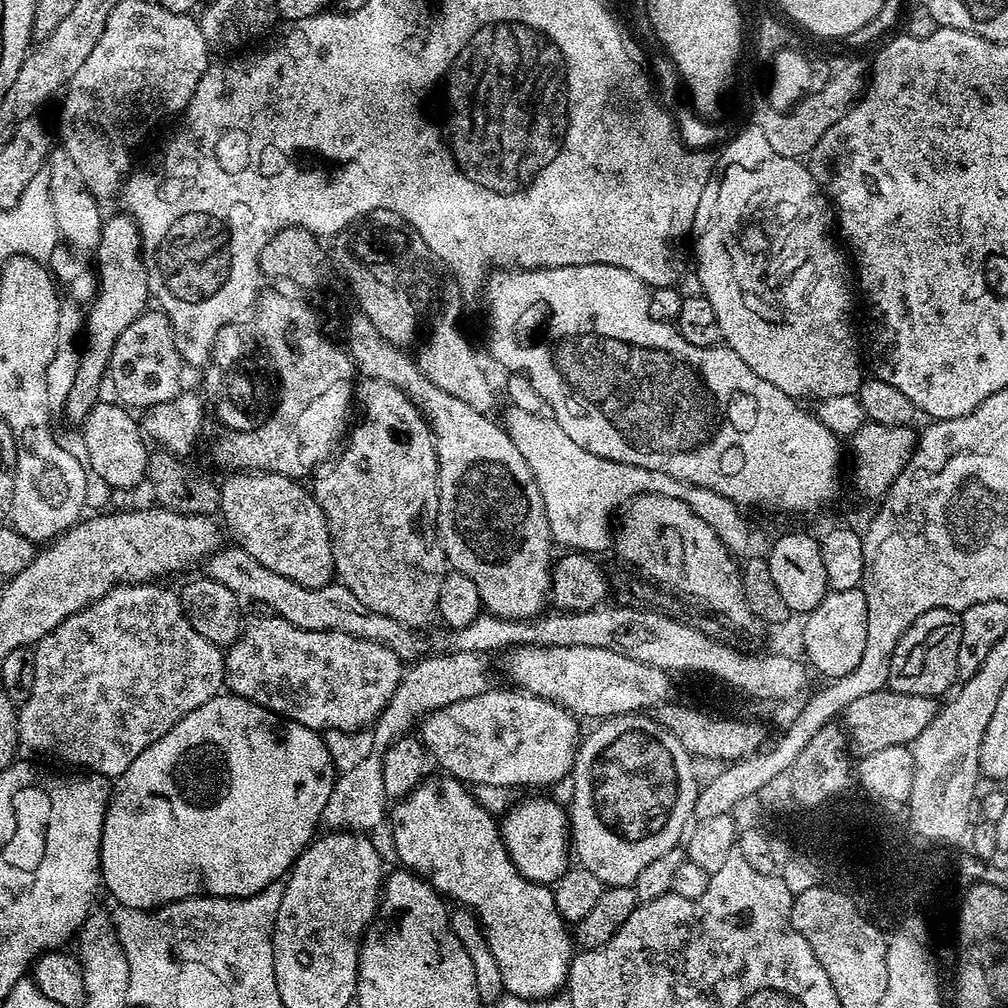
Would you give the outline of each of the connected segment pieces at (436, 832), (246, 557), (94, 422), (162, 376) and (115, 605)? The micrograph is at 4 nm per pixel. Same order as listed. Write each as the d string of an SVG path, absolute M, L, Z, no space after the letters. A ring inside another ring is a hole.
M429 775L420 781L411 794L395 801L390 820L392 816L392 844L396 847L397 858L404 863L401 865L405 869L427 878L441 897L449 901L456 900L452 902L459 902L476 913L476 919L484 929L484 940L490 946L490 954L494 954L494 962L498 962L502 970L502 982L507 995L533 1002L557 995L568 983L574 940L569 925L554 906L551 887L527 880L512 865L504 850L497 821L492 821L491 814L468 793L469 785L455 776L439 775Z
M239 546L231 547L221 547L207 557L207 575L222 582L222 586L230 589L241 601L258 600L268 607L265 609L286 618L296 626L310 629L334 628L337 632L350 632L355 636L364 636L367 640L375 640L376 643L385 644L387 648L394 650L394 654L398 654L405 662L415 661L425 651L419 631L362 606L362 602L354 598L354 594L345 584L333 582L321 588L307 588L290 578L282 578L282 574L274 574L274 570L266 570L262 562L250 558L250 554L246 554L246 550Z
M97 402L83 417L82 431L86 442L86 461L91 475L112 488L132 488L145 479L148 470L150 448L144 445L145 433L131 411L119 403Z
M145 310L141 312L114 342L114 350L108 355L106 376L116 388L115 399L129 409L144 410L155 404L170 404L179 397L180 364L182 357L178 343L178 333L171 320L163 311Z
M160 582L116 585L106 595L87 604L80 612L67 616L55 630L43 636L39 644L35 645L34 678L23 697L24 705L19 705L16 718L19 743L36 752L49 752L68 764L77 764L80 767L77 769L87 770L97 776L119 778L128 769L130 762L134 762L134 758L142 754L142 750L146 750L146 746L158 742L158 738L165 736L183 716L198 710L198 706L202 706L210 698L221 695L225 687L224 676L212 676L212 680L208 680L208 668L204 668L204 664L200 664L200 676L192 676L192 672L196 672L196 668L192 668L192 656L196 656L196 640L201 638L202 634L198 634L198 630L194 630L194 626L190 626L190 622L184 617L179 595L175 591L163 588Z

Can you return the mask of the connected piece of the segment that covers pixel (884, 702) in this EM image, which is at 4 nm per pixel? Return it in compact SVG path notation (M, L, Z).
M887 688L866 694L865 697L849 704L844 710L844 717L846 716L852 740L858 747L858 754L870 756L878 750L884 750L886 746L912 744L933 721L939 709L935 697L906 695Z

